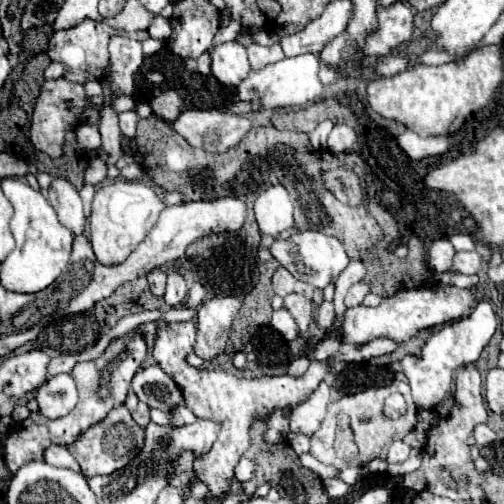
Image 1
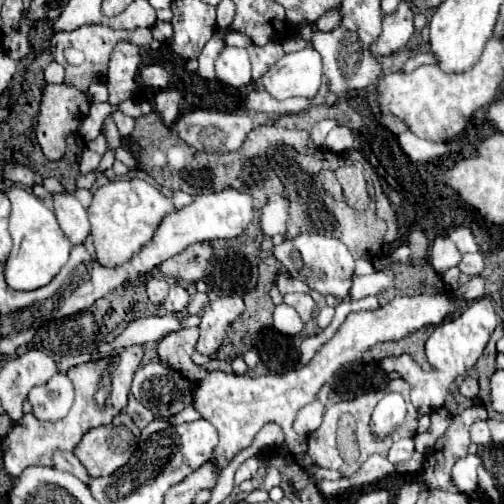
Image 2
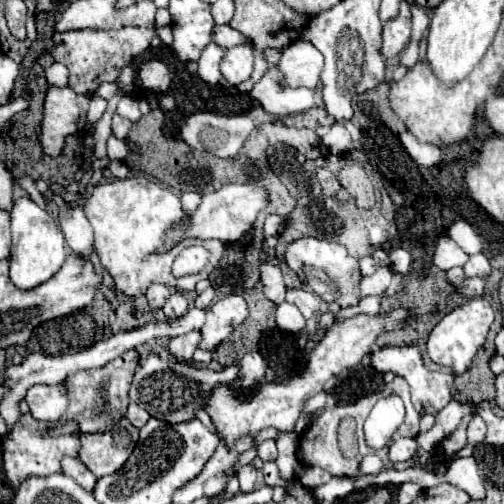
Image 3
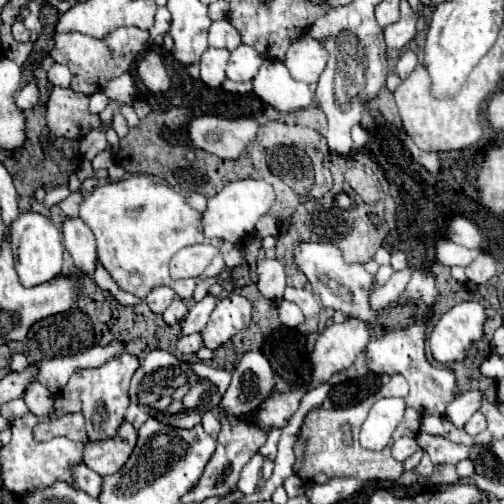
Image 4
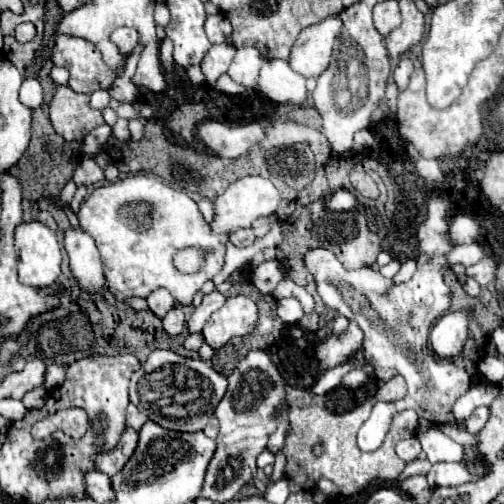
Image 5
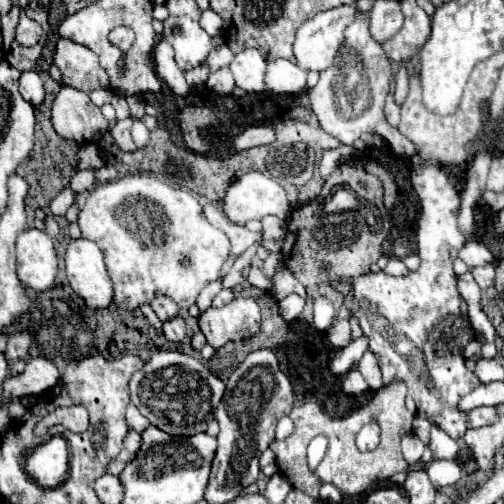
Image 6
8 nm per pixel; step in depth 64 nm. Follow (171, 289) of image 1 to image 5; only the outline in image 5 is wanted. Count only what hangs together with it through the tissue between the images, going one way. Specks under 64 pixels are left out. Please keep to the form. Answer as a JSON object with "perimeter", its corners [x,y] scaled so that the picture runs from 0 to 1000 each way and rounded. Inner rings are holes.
{"perimeter":[[[349,603],[349,607],[341,611],[341,619],[333,619],[333,623],[325,627],[321,639],[325,639],[325,655],[329,655],[337,667],[353,667],[353,663],[365,655],[365,643],[369,643],[361,607]]]}

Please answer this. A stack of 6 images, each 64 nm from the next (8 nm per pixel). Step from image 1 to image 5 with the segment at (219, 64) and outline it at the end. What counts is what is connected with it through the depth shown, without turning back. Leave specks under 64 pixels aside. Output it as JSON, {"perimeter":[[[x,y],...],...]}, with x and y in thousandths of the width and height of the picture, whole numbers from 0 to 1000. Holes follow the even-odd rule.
{"perimeter":[[[484,91],[468,99],[468,111],[452,135],[452,147],[464,163],[488,171],[488,175],[508,175],[508,155],[512,155],[512,139],[520,131],[520,107],[500,95],[500,91]]]}

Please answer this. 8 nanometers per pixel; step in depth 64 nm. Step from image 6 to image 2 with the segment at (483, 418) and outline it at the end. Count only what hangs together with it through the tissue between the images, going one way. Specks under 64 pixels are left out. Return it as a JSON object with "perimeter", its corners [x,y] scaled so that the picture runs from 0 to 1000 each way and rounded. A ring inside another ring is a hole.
{"perimeter":[[[940,837],[937,849],[933,849],[933,873],[940,881],[956,881],[956,885],[972,881],[976,877],[976,861],[972,861],[968,841],[964,837]]]}

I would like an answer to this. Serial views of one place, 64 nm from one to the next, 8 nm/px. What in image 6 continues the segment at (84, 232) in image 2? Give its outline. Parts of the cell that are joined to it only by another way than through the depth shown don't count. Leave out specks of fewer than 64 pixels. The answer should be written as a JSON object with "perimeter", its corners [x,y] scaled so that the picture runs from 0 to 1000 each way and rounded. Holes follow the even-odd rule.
{"perimeter":[[[175,472],[135,476],[127,516],[139,567],[155,587],[171,595],[171,607],[175,611],[218,607],[226,579],[198,492]]]}

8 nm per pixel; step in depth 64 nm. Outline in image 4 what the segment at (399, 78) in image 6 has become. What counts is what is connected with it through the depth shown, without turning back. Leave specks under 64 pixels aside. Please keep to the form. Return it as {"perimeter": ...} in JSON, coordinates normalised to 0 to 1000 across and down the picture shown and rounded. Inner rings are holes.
{"perimeter":[[[810,99],[810,103],[802,103],[802,107],[794,111],[794,119],[790,119],[790,127],[786,127],[782,143],[786,143],[794,155],[806,155],[806,151],[821,139],[825,123],[829,123],[829,119],[825,119],[825,103]]]}

